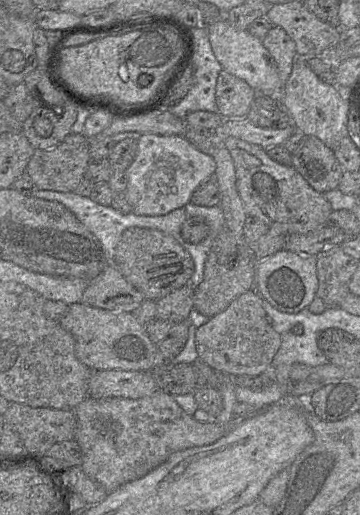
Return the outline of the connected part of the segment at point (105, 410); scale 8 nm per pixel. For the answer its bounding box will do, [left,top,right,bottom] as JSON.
[73,390,245,493]

